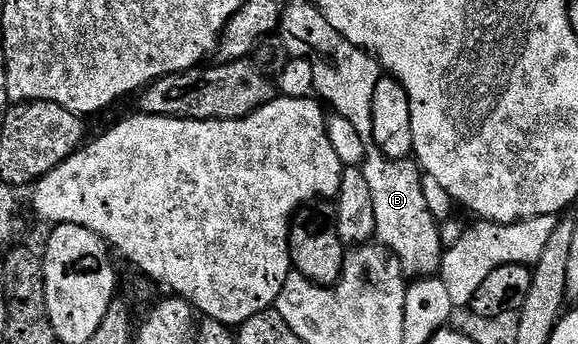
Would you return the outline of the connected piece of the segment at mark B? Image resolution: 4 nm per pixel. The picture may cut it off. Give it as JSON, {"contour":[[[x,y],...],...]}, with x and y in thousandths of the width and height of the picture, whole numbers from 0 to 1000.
{"contour":[[[638,439],[625,488],[645,567],[645,613],[652,622],[649,689],[654,709],[682,750],[706,808],[754,802],[766,767],[770,709],[760,680],[761,645],[739,599],[732,552],[734,506],[723,477],[711,462],[675,468],[664,445]]]}

